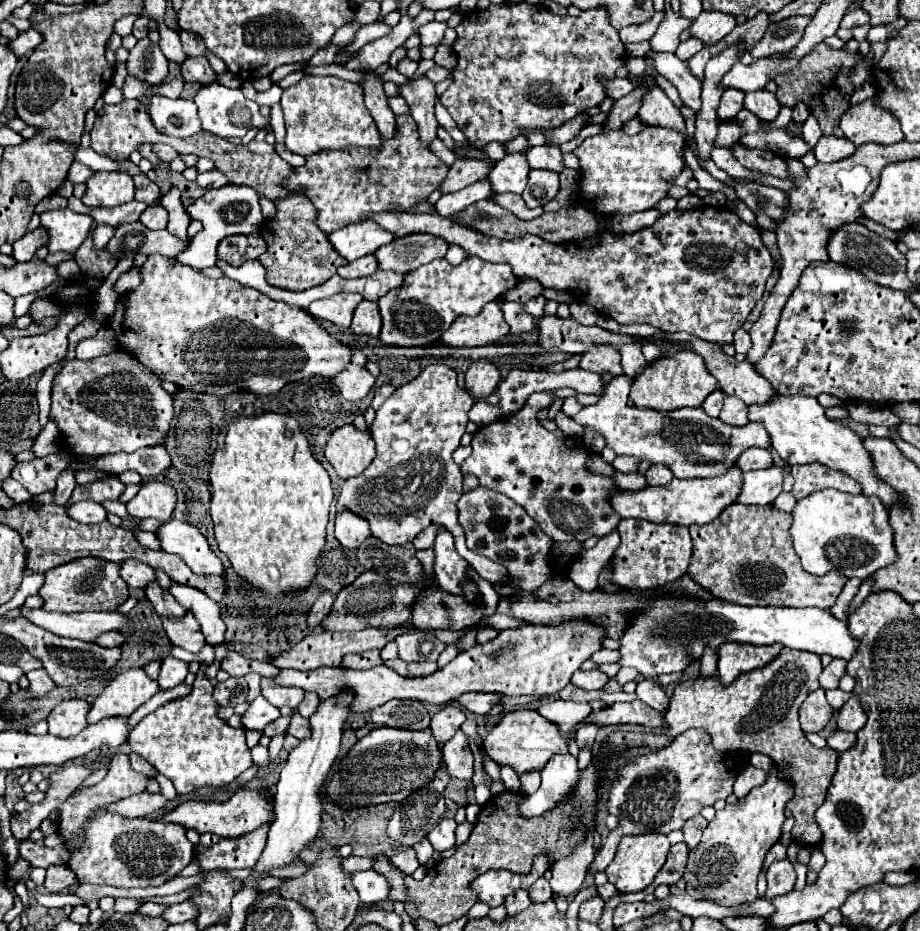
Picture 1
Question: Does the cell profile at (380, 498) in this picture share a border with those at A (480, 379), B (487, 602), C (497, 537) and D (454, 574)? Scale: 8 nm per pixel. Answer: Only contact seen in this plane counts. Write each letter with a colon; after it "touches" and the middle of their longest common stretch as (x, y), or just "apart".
A: touches (470, 395)
B: touches (481, 576)
C: touches (474, 550)
D: touches (455, 547)

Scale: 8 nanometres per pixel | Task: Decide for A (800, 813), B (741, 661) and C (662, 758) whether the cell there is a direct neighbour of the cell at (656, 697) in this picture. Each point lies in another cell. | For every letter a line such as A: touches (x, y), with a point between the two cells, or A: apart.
A: touches (668, 705)
B: apart
C: apart

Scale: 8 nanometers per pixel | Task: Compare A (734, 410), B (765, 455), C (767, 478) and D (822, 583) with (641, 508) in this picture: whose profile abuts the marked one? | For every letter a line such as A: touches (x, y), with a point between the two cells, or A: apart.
A: apart
B: touches (739, 467)
C: touches (741, 487)
D: touches (714, 519)

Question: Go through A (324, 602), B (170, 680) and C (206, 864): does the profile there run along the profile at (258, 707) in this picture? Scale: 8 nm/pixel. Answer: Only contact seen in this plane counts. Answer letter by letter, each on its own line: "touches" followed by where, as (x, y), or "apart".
A: apart
B: apart
C: apart

